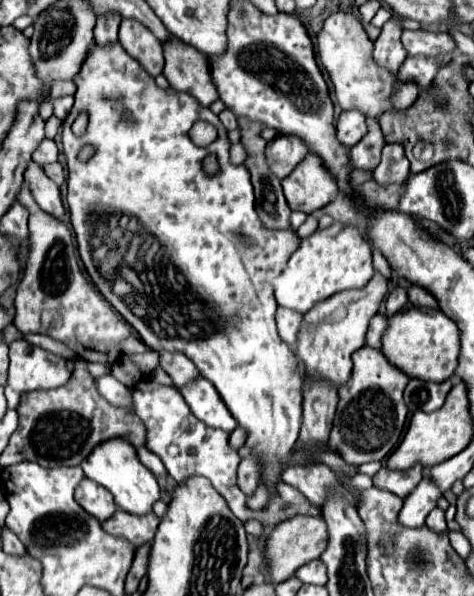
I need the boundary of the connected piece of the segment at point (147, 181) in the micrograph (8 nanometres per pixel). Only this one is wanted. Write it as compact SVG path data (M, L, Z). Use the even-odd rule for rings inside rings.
M119 45L117 47L95 47L81 71L75 77L77 83L77 93L75 93L75 105L71 109L71 113L67 115L67 119L63 121L63 153L67 159L67 175L69 175L69 183L67 183L67 207L71 213L71 225L75 229L77 235L77 243L79 243L79 255L85 263L87 273L91 275L91 279L95 281L95 285L99 287L99 291L103 293L103 297L125 317L125 321L141 335L141 339L153 349L153 351L179 351L185 353L195 367L199 369L199 373L209 379L217 393L221 395L221 399L227 403L227 409L231 411L231 415L235 417L235 421L239 423L239 427L243 427L247 431L247 441L245 445L251 447L251 453L259 459L261 465L261 485L267 487L269 497L275 495L275 487L281 483L281 475L289 463L291 451L295 447L295 441L299 437L299 427L301 427L301 401L303 401L303 383L301 379L297 379L297 361L293 359L293 353L289 351L289 345L281 341L277 327L275 327L275 309L277 309L277 301L273 297L273 279L285 269L287 259L293 255L293 251L299 247L301 239L295 231L291 229L267 229L259 215L255 213L255 197L253 197L253 185L249 181L249 173L245 171L245 165L241 167L233 167L229 163L229 141L227 141L227 129L221 125L219 117L211 111L201 107L189 93L179 93L179 91L171 91L169 89L159 89L153 81L153 77L141 67L141 63L137 63L133 57L129 57ZM87 111L89 113L89 125L83 137L77 137L71 131L71 123L73 119L81 113ZM195 121L209 121L211 125L217 127L217 139L215 143L207 145L207 147L197 147L191 139L189 139L189 129L193 127ZM83 145L95 145L97 153L93 159L89 159L87 163L81 163L77 159L77 153ZM209 151L215 151L217 155L217 163L219 163L219 171L215 175L209 175L203 169L203 159L209 155Z

